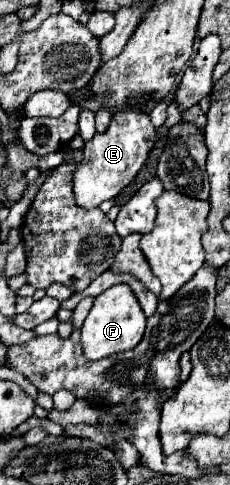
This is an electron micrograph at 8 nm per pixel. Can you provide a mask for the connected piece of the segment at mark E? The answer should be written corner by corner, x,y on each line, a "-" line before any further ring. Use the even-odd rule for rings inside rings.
127,108
113,114
109,128
103,134
95,134
83,146
83,160
73,172
73,196
81,208
97,208
105,200
113,200
141,170
149,150
157,140
155,128
147,114
139,108

